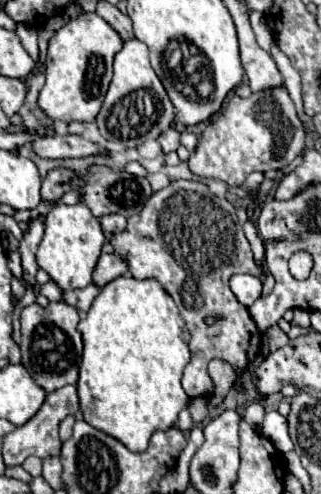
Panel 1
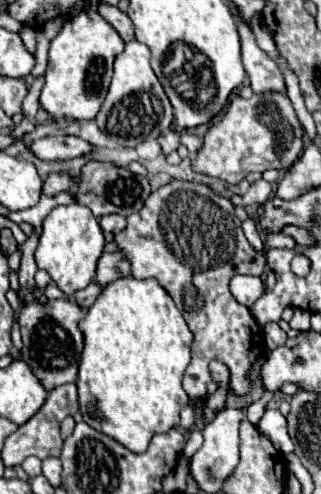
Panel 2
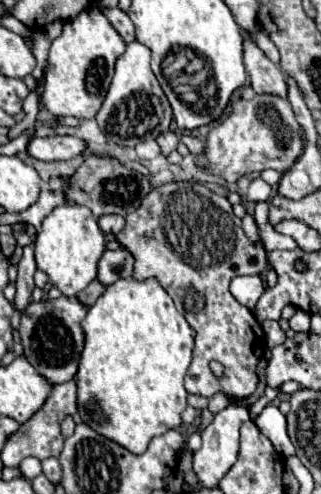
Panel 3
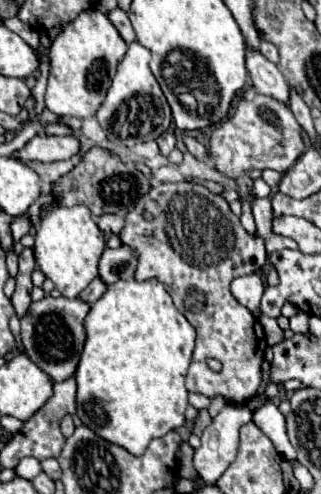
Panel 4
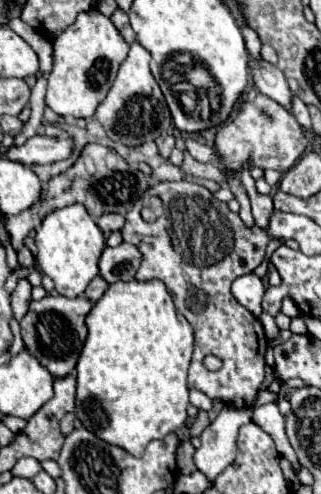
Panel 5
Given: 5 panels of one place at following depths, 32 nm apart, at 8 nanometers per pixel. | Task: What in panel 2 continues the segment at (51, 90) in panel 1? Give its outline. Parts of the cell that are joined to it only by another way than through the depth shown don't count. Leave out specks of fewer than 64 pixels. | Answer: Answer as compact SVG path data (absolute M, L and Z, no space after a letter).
M82 10L70 18L60 34L50 44L46 84L40 94L42 108L52 118L94 120L112 80L112 66L116 56L124 50L124 42L118 32L98 14L98 10Z

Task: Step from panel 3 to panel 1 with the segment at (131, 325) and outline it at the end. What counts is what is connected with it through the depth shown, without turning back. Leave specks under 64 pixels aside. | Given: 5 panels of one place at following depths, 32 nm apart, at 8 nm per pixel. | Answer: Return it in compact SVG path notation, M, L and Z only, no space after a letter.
M120 276L106 284L92 302L78 330L82 334L83 352L80 358L78 396L84 420L100 428L108 436L120 440L132 452L144 452L148 440L156 430L168 430L176 424L178 412L188 404L188 396L180 384L182 372L190 360L188 328L170 298L170 294L156 280L136 280Z

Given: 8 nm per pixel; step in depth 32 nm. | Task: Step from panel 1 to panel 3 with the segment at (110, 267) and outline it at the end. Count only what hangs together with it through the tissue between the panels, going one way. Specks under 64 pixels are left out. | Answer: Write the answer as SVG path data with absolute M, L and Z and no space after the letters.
M126 248L106 250L98 262L98 280L108 286L120 278L132 278L134 256Z

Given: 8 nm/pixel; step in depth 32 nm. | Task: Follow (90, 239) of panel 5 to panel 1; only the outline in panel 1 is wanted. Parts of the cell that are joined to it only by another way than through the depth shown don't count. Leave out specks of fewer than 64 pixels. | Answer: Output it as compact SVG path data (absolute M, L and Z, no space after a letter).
M58 204L46 216L44 238L38 246L36 262L42 270L50 274L50 278L60 286L60 290L68 292L76 288L86 288L92 282L92 272L102 254L102 244L104 244L104 234L102 234L100 222L98 218L92 216L88 206Z

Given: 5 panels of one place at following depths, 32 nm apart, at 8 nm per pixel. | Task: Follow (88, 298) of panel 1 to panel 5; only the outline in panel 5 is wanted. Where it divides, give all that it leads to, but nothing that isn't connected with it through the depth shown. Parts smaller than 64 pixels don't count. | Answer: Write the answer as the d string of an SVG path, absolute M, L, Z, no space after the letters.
M96 276L96 278L88 284L88 288L86 288L84 296L96 302L96 300L100 300L100 298L102 298L102 294L106 292L106 288L108 288L108 282L106 282L102 276Z

